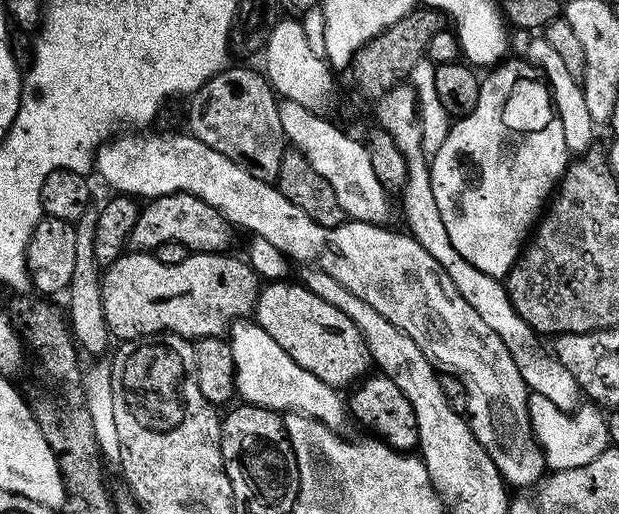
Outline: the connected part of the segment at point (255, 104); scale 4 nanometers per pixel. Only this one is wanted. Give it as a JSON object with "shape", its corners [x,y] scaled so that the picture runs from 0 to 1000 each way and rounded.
{"shape":[[[368,126],[367,134],[342,148],[325,173],[307,185],[305,257],[325,272],[325,280],[338,280],[338,288],[370,304],[370,311],[396,327],[402,342],[444,358],[451,350],[454,304],[460,290],[451,198],[438,161],[414,136]]]}

